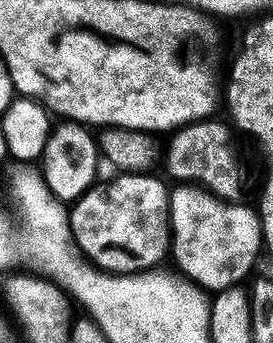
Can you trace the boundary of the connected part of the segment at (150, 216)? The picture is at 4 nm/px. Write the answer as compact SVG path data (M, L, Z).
M120 173L108 186L96 184L86 190L70 207L71 229L75 232L75 244L88 263L96 262L100 271L109 274L137 274L150 271L171 248L171 199L169 186L154 173Z

